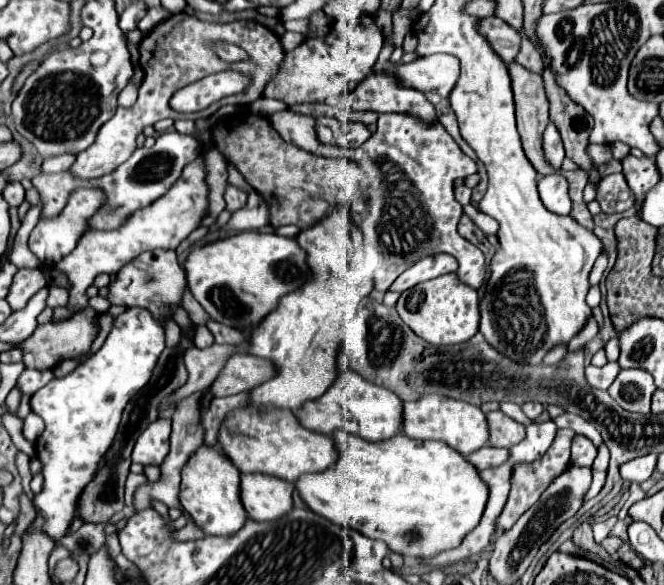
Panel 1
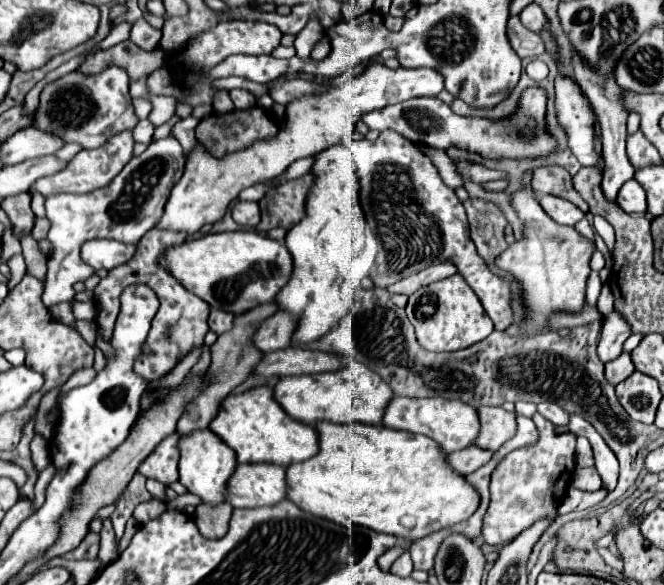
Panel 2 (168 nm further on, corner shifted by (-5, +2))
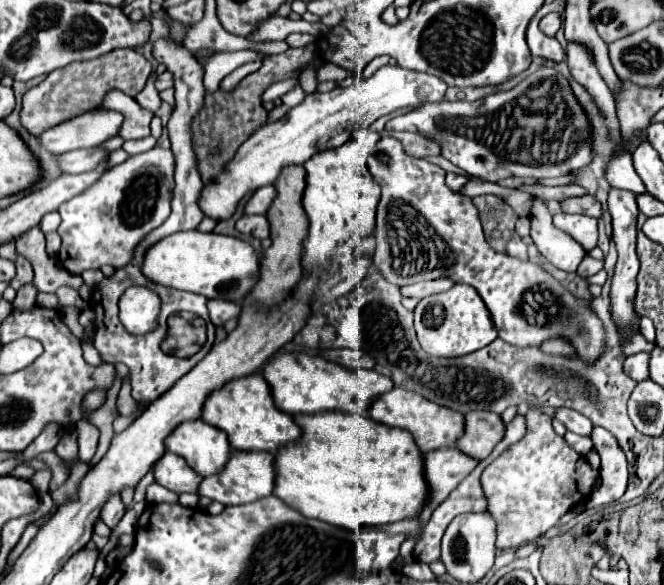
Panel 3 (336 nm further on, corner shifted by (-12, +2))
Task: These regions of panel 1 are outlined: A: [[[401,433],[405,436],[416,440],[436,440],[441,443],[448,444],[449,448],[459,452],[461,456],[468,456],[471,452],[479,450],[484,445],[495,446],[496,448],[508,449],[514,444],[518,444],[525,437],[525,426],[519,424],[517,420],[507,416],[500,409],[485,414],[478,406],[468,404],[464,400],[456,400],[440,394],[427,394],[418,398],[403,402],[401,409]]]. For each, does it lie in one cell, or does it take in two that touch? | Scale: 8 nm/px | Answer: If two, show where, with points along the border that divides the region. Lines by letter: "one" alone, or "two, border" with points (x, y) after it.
A: two, border (485, 415), (488, 432), (487, 441), (489, 444)

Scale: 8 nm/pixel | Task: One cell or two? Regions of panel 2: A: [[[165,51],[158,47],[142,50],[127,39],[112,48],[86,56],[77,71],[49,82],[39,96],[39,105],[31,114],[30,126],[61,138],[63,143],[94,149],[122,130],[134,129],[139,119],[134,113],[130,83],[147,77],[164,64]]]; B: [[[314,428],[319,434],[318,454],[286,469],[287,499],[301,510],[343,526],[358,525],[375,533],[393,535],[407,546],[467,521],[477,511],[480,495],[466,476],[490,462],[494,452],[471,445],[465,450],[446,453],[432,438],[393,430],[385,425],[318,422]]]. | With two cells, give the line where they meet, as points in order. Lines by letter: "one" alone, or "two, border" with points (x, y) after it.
A: two, border (77, 70), (96, 73), (109, 64), (116, 64), (124, 69), (130, 82)
B: two, border (448, 453), (448, 463), (458, 473), (465, 476)

